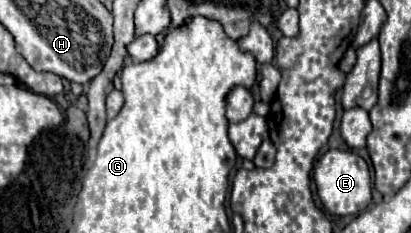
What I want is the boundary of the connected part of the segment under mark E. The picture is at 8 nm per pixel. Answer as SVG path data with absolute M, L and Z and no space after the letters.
M330 149L326 155L322 155L314 169L314 183L322 205L328 213L334 215L358 215L372 201L372 179L368 165L360 155L352 151Z

